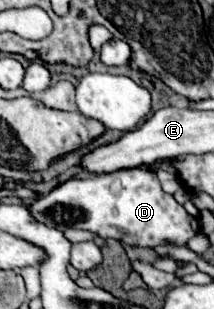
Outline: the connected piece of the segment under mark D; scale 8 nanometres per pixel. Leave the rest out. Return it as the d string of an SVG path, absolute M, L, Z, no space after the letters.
M122 169L82 181L70 179L48 195L38 197L30 205L30 213L36 221L58 231L82 229L92 231L100 239L112 237L126 245L150 249L158 245L186 247L188 239L194 237L196 221L172 195L162 191L156 173L150 169Z

